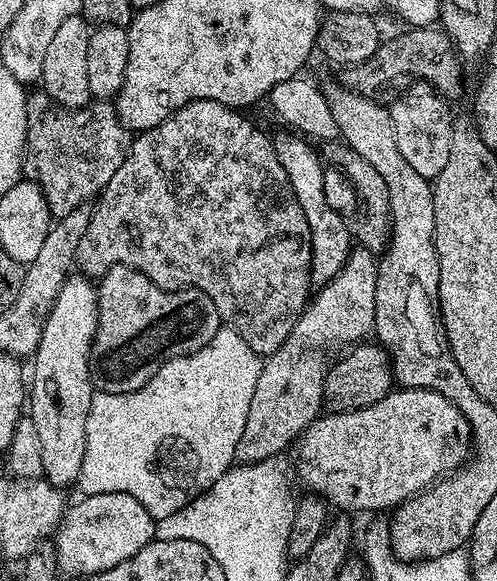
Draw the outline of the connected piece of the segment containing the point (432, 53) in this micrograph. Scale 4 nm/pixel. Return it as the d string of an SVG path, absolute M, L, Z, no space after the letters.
M409 27L398 37L382 40L381 46L362 65L354 65L346 68L342 77L339 77L340 84L346 89L363 95L373 97L385 93L389 88L404 91L410 85L417 82L424 82L432 85L446 101L456 103L461 97L461 68L463 62L457 55L451 39L445 32L437 27Z

